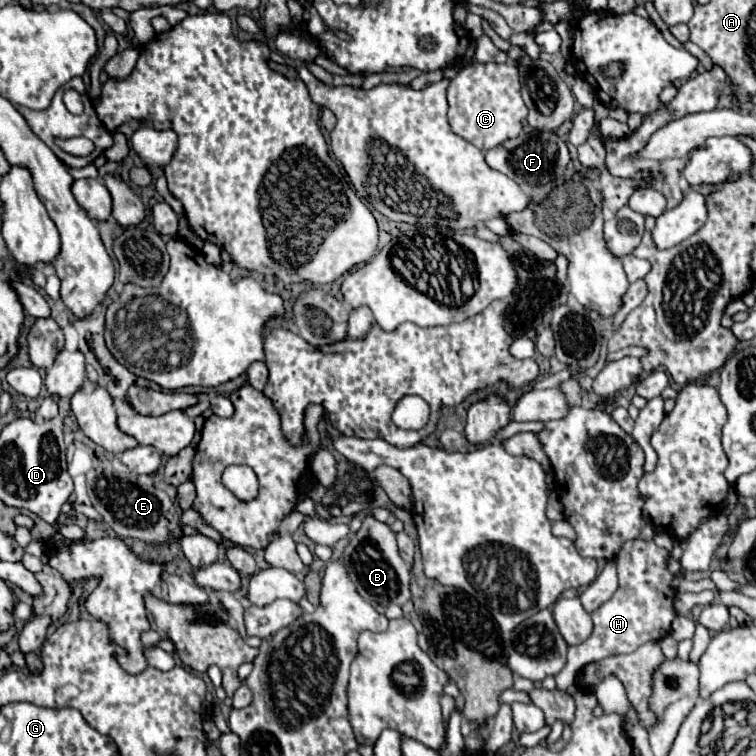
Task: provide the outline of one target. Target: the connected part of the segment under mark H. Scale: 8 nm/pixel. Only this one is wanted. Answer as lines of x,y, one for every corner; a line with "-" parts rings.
634,539
624,543
616,555
620,587
612,599
592,613
592,621
596,623
592,635
584,643
568,647
566,667
556,675
558,689
566,691
570,685
574,685
578,671
592,661
600,661
618,653
632,653
646,641
660,641
662,637
670,635
670,625
676,613
672,587
674,575
668,571
668,557
670,553
664,547
658,547
654,541

